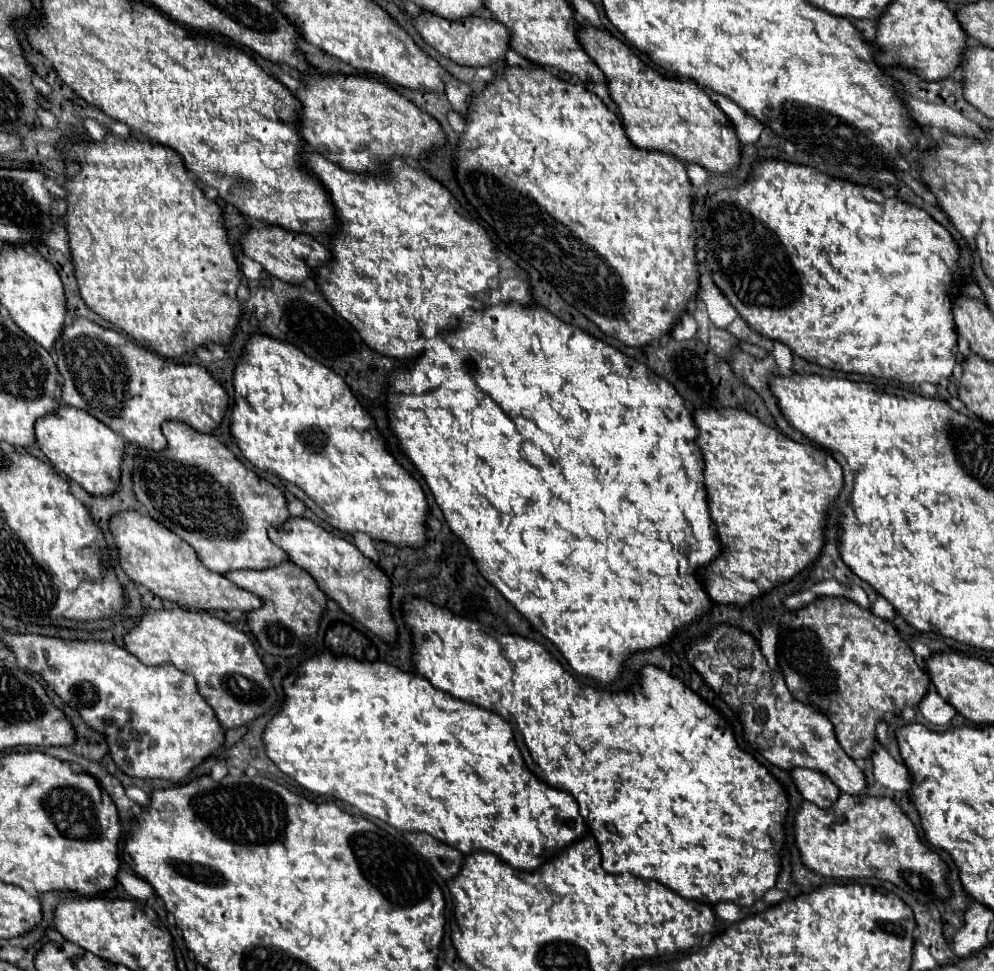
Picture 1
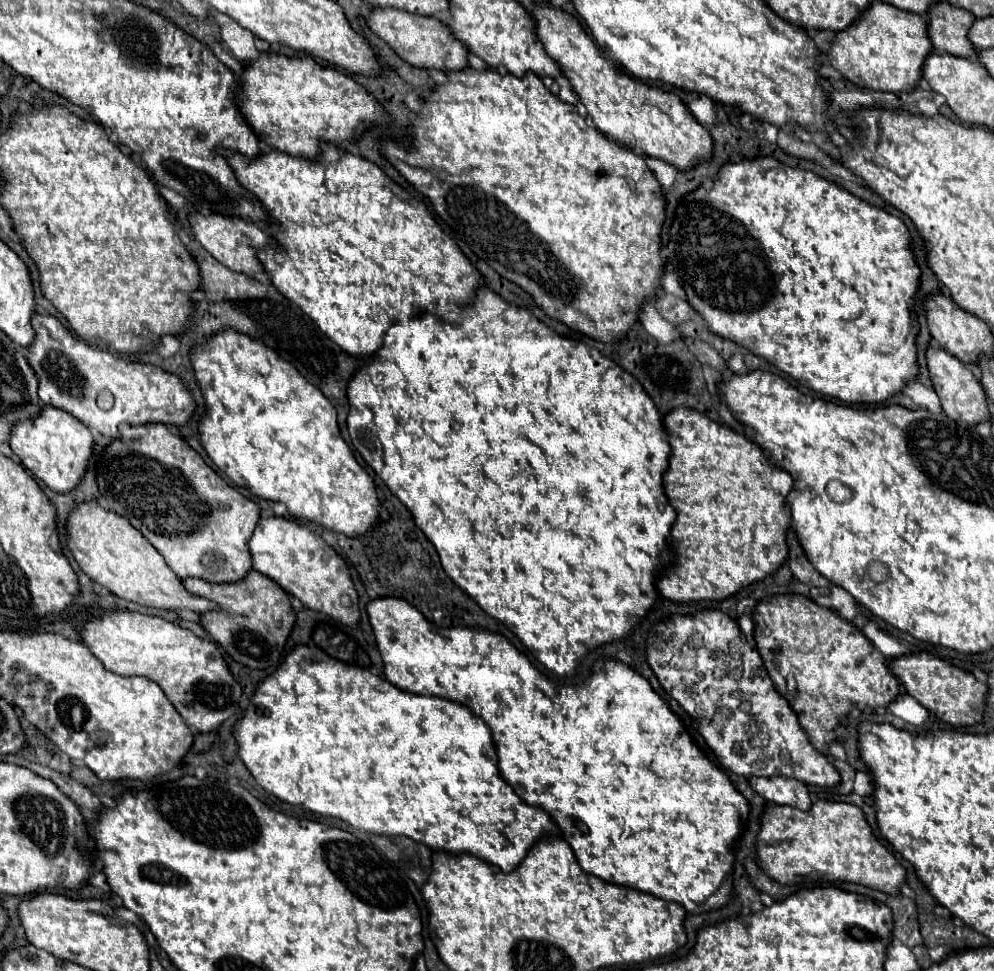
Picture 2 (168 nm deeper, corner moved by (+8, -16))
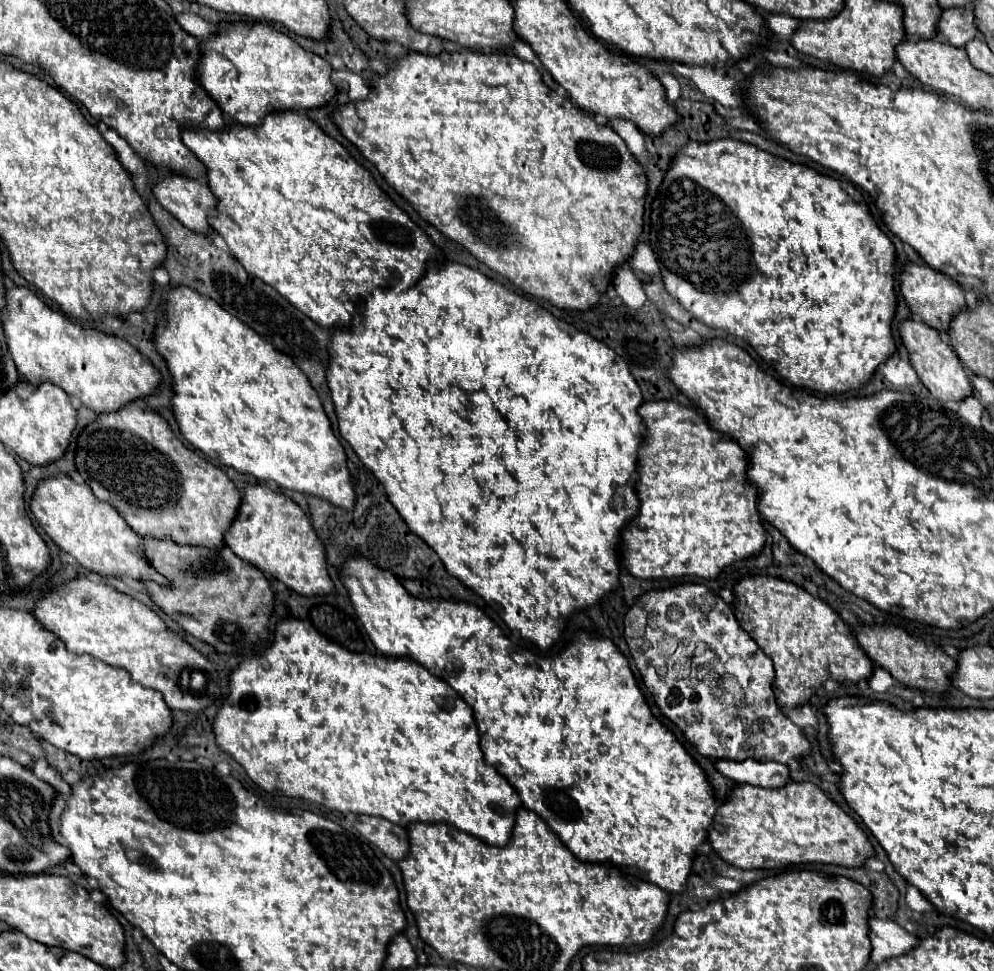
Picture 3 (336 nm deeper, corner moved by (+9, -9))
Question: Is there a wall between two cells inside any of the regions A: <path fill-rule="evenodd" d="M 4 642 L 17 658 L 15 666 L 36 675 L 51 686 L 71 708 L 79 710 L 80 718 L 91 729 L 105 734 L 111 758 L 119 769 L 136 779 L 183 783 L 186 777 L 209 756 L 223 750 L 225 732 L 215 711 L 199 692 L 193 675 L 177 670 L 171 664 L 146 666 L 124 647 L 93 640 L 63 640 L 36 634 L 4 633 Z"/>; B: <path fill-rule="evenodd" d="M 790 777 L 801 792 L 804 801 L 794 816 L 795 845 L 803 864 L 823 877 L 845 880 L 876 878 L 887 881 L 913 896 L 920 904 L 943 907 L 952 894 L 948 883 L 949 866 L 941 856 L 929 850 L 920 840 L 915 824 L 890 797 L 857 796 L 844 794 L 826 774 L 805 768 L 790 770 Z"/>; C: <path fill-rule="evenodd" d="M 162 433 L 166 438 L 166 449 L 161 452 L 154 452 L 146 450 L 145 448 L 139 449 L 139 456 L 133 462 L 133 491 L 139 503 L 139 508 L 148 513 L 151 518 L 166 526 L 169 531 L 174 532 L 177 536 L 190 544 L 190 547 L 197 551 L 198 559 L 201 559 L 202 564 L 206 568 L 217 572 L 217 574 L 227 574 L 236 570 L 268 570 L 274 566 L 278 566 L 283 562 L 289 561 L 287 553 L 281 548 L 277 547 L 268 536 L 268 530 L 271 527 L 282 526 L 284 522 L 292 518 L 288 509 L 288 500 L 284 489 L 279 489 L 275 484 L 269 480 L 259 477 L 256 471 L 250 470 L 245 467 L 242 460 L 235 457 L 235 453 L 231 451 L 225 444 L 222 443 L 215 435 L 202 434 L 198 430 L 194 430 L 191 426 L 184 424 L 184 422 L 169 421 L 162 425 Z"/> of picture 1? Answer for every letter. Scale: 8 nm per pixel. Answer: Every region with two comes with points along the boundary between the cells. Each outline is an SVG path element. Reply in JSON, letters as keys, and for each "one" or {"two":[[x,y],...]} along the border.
{"A":"one","B":{"two":[[841,792],[829,807],[823,808],[811,801],[804,801]]},"C":"one"}

